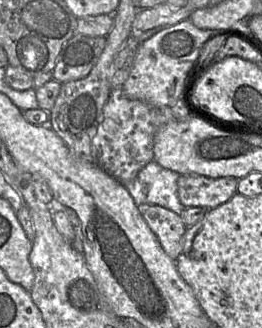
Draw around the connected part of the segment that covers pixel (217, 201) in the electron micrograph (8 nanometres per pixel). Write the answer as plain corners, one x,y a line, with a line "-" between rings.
183,174
178,178
178,196
185,208
216,208
237,192
239,179
235,177
211,178
197,174

